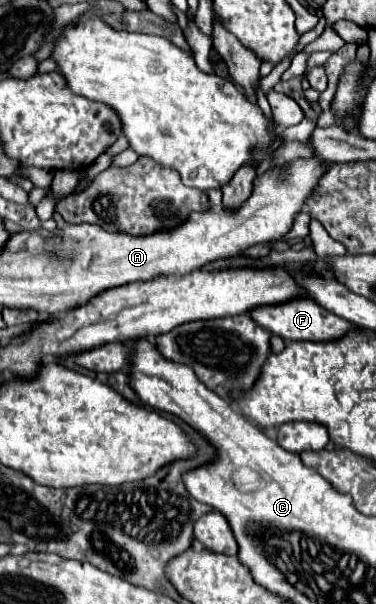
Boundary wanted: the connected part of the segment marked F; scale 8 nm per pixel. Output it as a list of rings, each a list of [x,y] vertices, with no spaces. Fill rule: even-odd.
[[[297,297],[287,303],[267,305],[267,307],[255,307],[255,311],[249,313],[255,323],[259,323],[263,329],[267,329],[273,335],[279,335],[287,341],[329,341],[339,339],[347,333],[347,329],[353,329],[355,325],[349,321],[343,321],[341,317],[329,313],[319,303],[315,303],[311,297]]]

